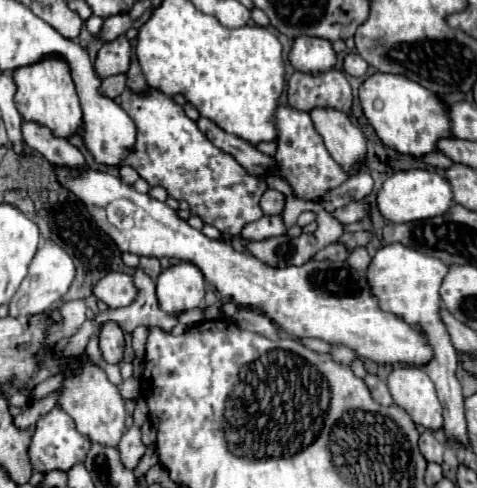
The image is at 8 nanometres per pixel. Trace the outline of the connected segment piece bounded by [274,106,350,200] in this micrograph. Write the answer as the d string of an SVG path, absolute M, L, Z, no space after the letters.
M278 106L274 112L274 122L278 124L278 150L274 160L278 160L278 176L290 184L294 194L300 200L318 200L326 192L334 190L350 178L348 172L342 172L342 166L334 162L328 150L322 144L322 138L316 134L308 112L298 112L288 106Z

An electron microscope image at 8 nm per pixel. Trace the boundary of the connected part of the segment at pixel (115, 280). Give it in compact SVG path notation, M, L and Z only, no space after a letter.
M110 272L96 284L94 296L104 304L108 304L108 308L128 306L136 296L134 278L122 272Z

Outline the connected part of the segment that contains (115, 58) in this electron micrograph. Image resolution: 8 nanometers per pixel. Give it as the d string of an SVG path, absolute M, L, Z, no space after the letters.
M120 36L112 42L106 42L96 60L94 60L94 70L100 78L108 78L114 74L124 74L128 70L130 64L130 54L132 54L132 46L128 42L126 36Z

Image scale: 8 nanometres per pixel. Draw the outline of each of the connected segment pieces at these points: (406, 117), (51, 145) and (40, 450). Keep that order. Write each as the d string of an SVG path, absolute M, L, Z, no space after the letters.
M376 72L368 80L364 80L364 84L358 90L358 96L362 112L368 124L378 134L378 138L382 140L382 144L398 150L400 154L420 158L428 152L434 152L436 142L440 138L452 136L444 104L430 90L422 88L406 76Z
M22 120L22 136L24 142L38 150L50 164L56 166L76 166L76 168L86 168L84 156L74 148L66 138L54 136L46 126L38 122L28 122Z
M52 408L44 418L40 418L36 422L36 432L32 436L32 444L28 448L28 454L30 454L34 470L40 470L40 472L52 472L52 470L68 472L74 464L84 462L84 458L90 450L90 444L92 442L86 440L86 436L82 436L76 430L74 420L66 412L62 412L60 408Z

